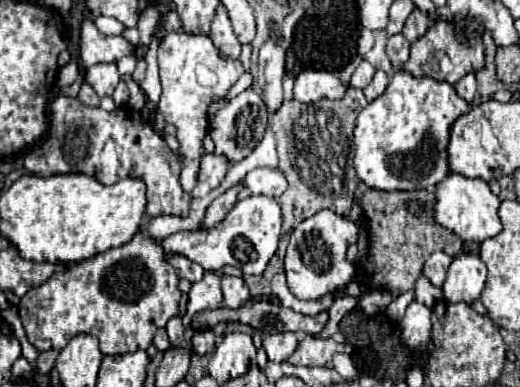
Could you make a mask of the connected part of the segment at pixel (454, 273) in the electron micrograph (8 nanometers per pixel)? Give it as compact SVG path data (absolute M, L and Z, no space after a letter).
M461 253L453 259L449 267L449 275L443 283L443 293L449 303L467 303L473 305L477 299L481 299L483 287L485 287L485 263L475 257Z

